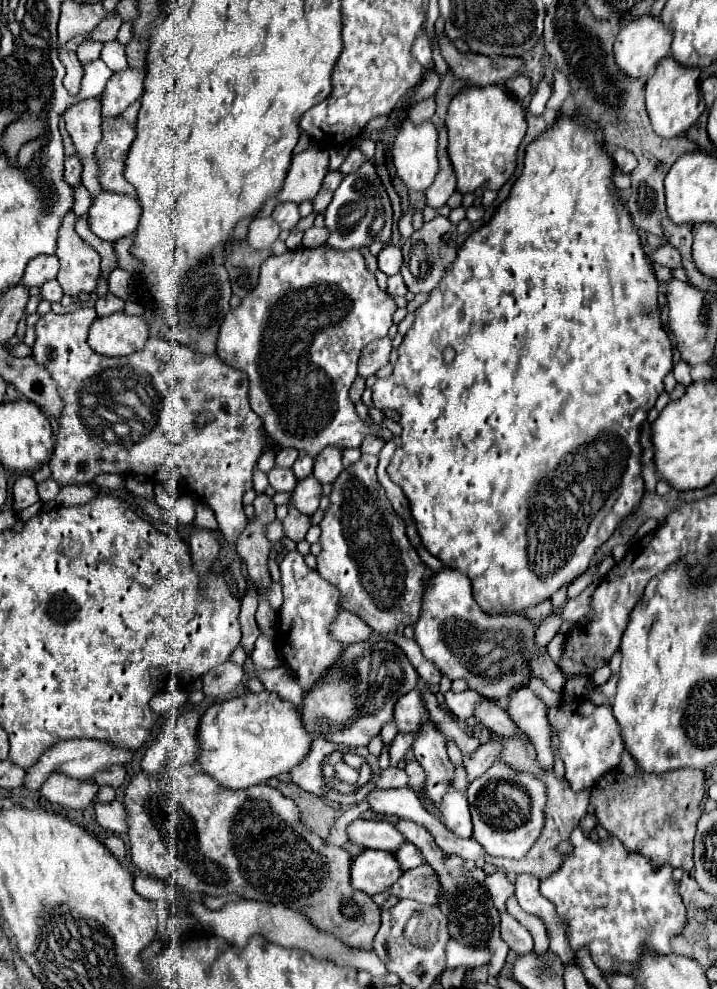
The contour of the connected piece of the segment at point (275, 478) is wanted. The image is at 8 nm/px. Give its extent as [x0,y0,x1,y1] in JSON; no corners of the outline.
[268,467,298,491]

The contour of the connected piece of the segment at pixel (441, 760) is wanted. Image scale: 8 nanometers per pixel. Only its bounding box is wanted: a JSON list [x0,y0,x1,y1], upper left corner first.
[412,717,454,801]

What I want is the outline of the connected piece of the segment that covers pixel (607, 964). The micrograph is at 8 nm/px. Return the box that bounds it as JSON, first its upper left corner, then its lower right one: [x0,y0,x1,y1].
[540,827,686,971]

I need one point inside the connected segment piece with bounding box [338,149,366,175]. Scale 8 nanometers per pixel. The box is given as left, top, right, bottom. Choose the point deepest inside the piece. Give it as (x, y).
(355, 158)

